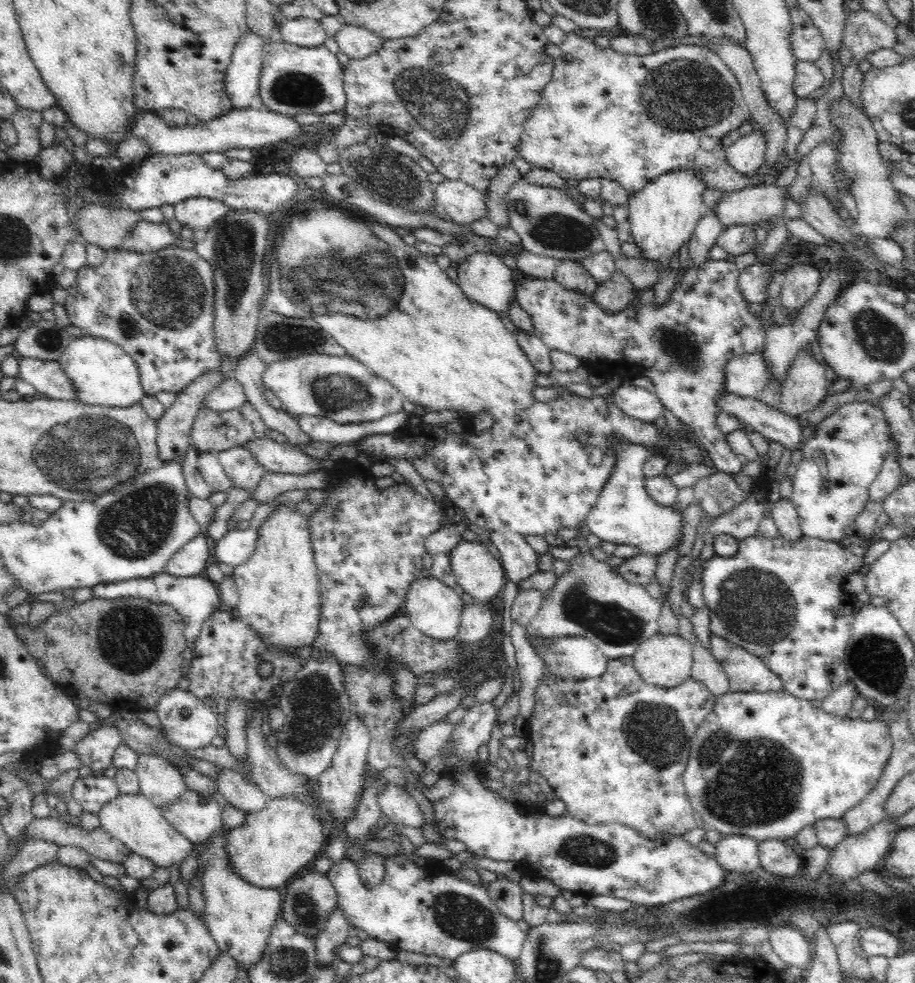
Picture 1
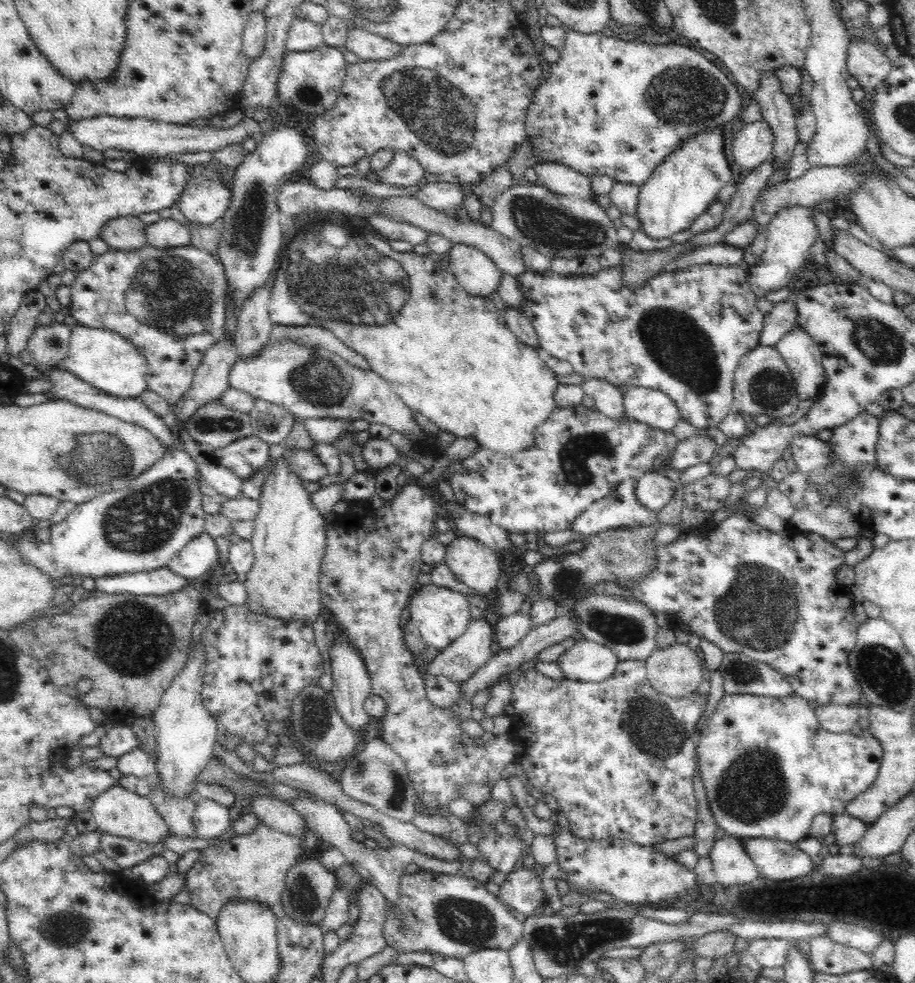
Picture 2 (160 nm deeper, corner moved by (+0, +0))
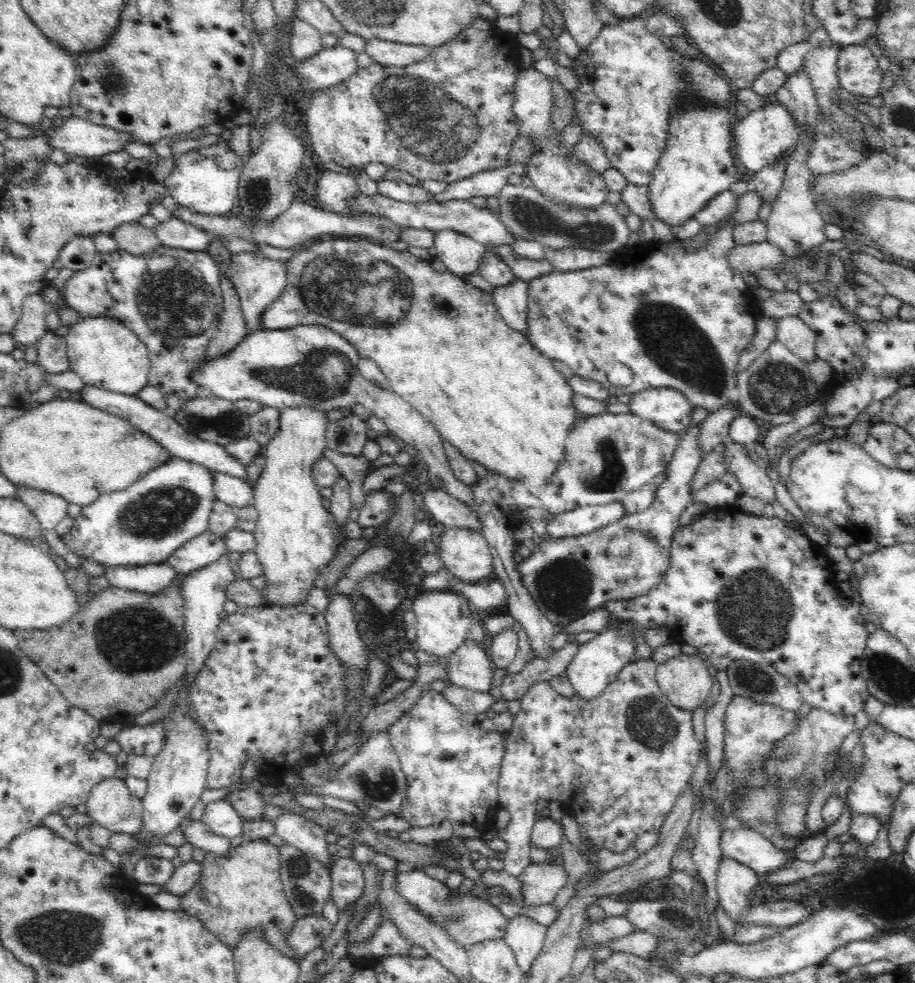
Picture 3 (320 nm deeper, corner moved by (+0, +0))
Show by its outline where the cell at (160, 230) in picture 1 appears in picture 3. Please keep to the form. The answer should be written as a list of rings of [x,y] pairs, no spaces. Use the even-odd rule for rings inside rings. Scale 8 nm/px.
[[[171,217],[170,220],[158,223],[152,229],[162,245],[192,252],[206,252],[211,240],[218,237],[178,217]]]

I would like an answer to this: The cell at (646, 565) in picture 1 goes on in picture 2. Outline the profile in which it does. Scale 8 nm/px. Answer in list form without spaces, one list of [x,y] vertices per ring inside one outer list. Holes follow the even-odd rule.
[[[738,512],[728,516],[726,520],[717,524],[714,520],[708,520],[701,524],[695,530],[685,530],[671,544],[658,547],[658,566],[652,574],[646,576],[638,586],[634,588],[623,588],[618,584],[606,584],[602,587],[602,594],[611,598],[622,598],[623,600],[636,600],[650,609],[650,613],[656,616],[657,612],[665,613],[667,616],[676,616],[684,622],[684,626],[700,638],[706,639],[715,646],[718,646],[725,654],[747,654],[750,659],[765,663],[767,666],[774,668],[785,676],[785,679],[791,684],[793,691],[800,698],[815,700],[818,705],[836,704],[836,705],[853,705],[854,703],[863,703],[863,692],[860,683],[850,669],[850,652],[854,650],[857,643],[857,630],[859,623],[853,620],[854,604],[849,597],[839,597],[836,590],[840,587],[835,573],[844,568],[845,553],[838,548],[834,548],[826,542],[825,538],[815,533],[802,533],[797,531],[794,526],[789,526],[786,532],[772,532],[760,527],[744,514]]]

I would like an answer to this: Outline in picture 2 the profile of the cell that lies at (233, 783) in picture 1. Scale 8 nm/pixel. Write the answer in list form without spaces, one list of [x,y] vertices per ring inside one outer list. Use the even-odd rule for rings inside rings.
[[[256,798],[251,804],[253,815],[267,827],[304,840],[309,828],[301,814],[275,798]]]

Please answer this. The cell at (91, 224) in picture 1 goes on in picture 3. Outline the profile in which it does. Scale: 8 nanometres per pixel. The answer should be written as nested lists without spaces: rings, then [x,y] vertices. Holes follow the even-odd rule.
[[[126,223],[117,226],[111,235],[116,239],[117,248],[125,250],[134,256],[146,256],[161,244],[153,229],[136,223]]]

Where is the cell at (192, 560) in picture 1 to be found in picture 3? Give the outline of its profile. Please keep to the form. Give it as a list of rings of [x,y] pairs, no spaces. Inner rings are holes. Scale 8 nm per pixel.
[[[207,531],[178,548],[166,562],[175,569],[176,573],[186,575],[208,567],[227,553],[228,547],[224,540]]]

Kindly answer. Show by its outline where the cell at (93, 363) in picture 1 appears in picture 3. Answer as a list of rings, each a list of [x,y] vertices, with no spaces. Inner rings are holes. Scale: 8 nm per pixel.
[[[106,316],[81,317],[68,329],[65,339],[70,368],[86,385],[132,396],[149,383],[151,360],[148,347],[118,319]]]

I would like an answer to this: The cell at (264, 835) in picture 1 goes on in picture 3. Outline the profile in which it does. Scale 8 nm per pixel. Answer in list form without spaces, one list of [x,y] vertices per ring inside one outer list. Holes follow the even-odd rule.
[[[275,839],[244,840],[241,846],[232,847],[228,856],[206,853],[202,874],[186,894],[178,896],[180,909],[202,921],[232,952],[246,933],[262,933],[270,947],[299,964],[304,956],[297,956],[288,937],[297,916],[283,891],[279,856]]]

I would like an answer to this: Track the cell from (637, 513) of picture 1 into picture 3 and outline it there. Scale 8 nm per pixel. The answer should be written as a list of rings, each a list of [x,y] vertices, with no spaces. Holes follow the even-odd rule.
[[[621,501],[578,507],[546,522],[546,537],[552,539],[580,537],[621,520],[624,516]]]

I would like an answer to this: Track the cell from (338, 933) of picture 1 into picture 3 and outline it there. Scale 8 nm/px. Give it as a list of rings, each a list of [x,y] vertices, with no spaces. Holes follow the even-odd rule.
[[[335,856],[331,868],[330,896],[340,912],[362,896],[365,887],[360,866],[353,857]]]

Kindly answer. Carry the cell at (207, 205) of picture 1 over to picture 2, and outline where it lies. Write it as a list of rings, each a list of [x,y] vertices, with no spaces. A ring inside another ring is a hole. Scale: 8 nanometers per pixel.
[[[213,159],[207,165],[193,166],[185,190],[178,196],[177,202],[188,222],[212,225],[222,220],[231,203],[231,196],[231,186],[222,181],[221,164]]]

